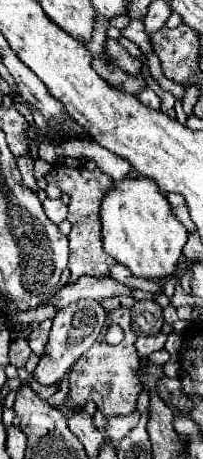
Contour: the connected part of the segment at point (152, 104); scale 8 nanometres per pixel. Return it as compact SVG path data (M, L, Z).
M147 88L147 90L143 90L141 94L139 94L139 100L145 104L145 106L149 106L149 108L155 108L155 110L161 110L161 98L151 90L151 88Z

